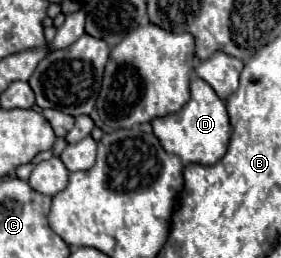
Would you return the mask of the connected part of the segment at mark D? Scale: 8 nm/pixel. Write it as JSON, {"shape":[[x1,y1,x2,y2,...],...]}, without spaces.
{"shape":[[199,77,191,81,191,99,181,107,181,111,165,119,153,119,151,125,163,149,167,153,177,155,183,163,201,163,201,165,217,163,225,155,231,137,231,123,225,103,217,97,213,87]]}

